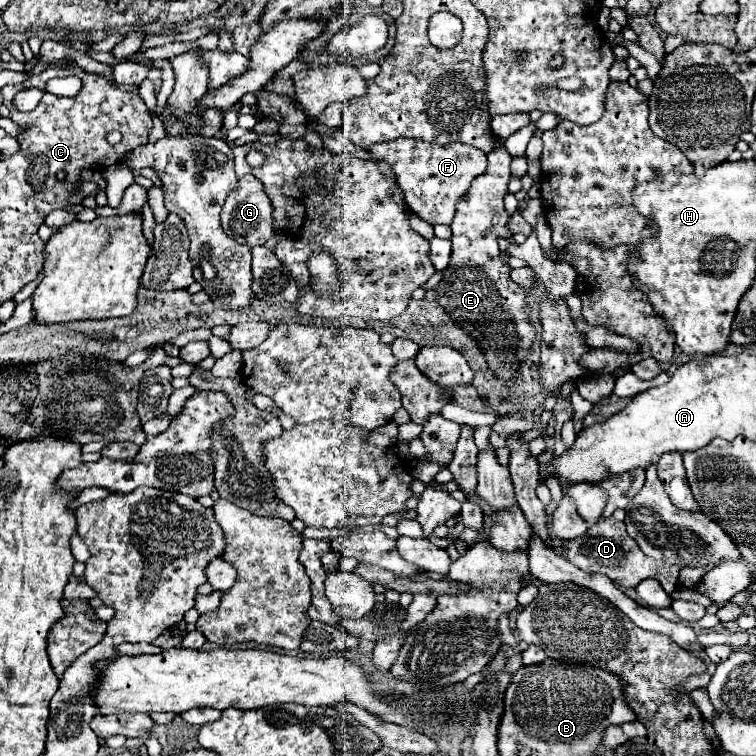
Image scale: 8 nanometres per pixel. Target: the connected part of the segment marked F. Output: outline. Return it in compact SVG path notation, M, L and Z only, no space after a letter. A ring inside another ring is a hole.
M396 139L372 145L370 153L372 159L380 159L392 167L408 207L430 225L450 225L458 199L468 191L470 183L486 171L486 153L464 143L448 143L442 147L418 139Z

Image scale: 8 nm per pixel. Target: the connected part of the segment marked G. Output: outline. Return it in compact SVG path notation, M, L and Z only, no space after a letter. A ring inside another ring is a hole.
M244 175L238 185L230 191L224 207L222 207L222 229L228 237L234 241L256 247L264 245L272 235L274 235L274 217L272 217L272 203L260 185L260 181L252 175Z

